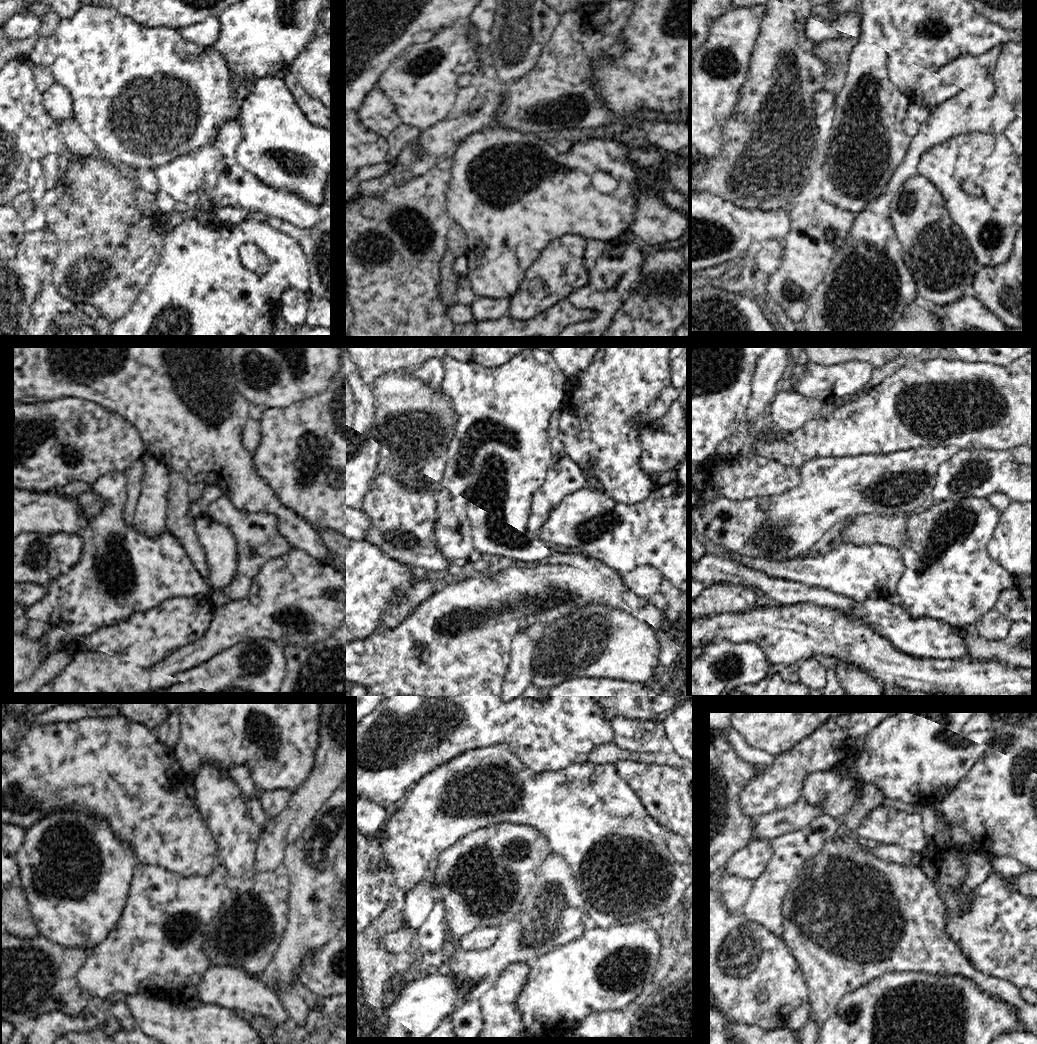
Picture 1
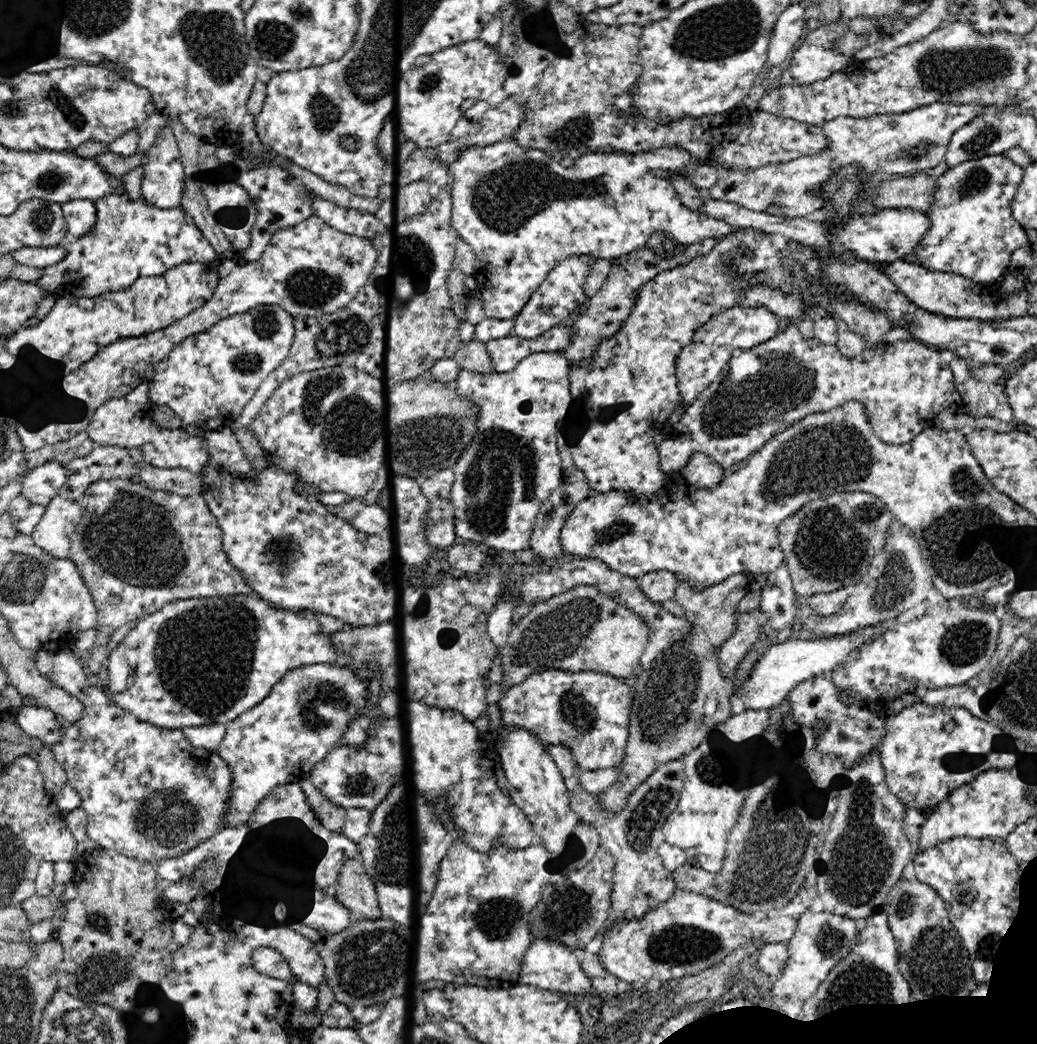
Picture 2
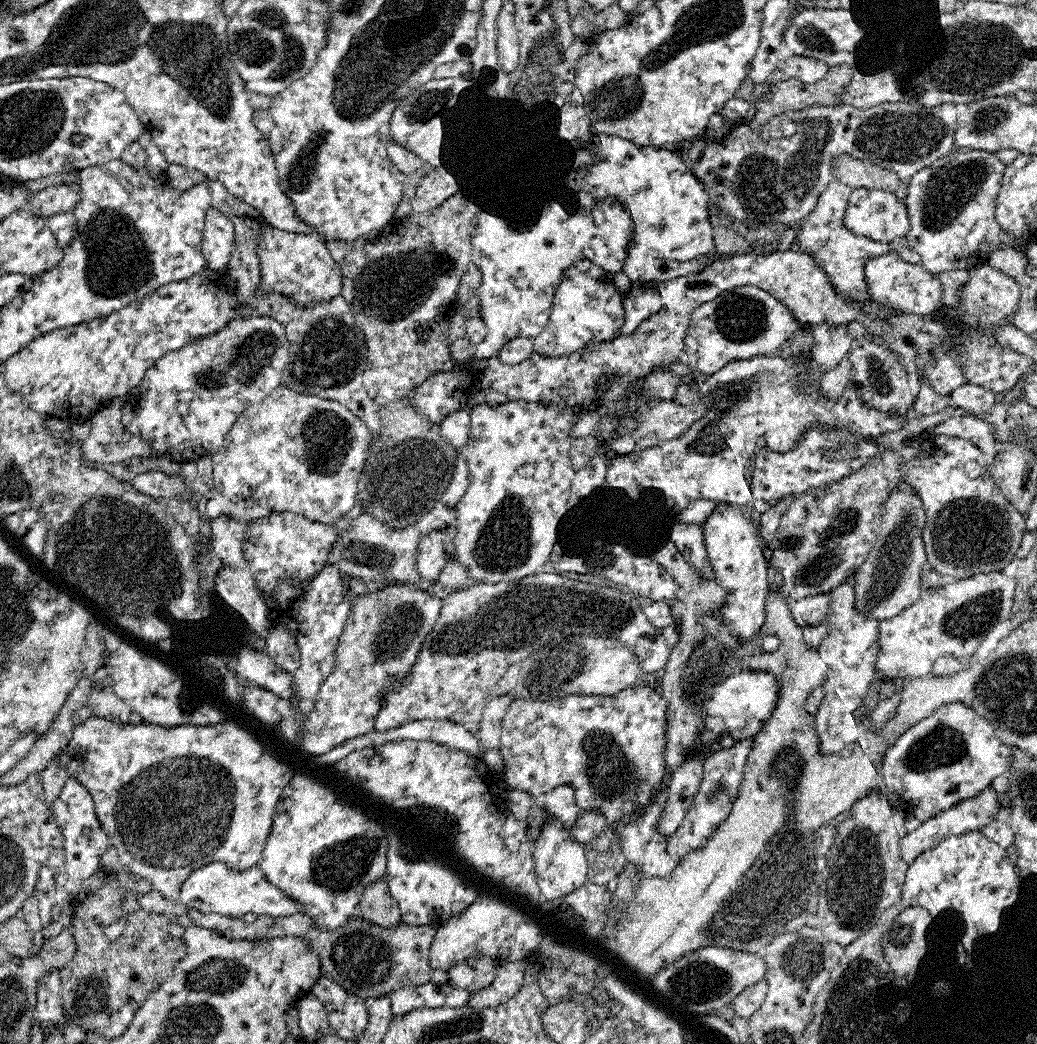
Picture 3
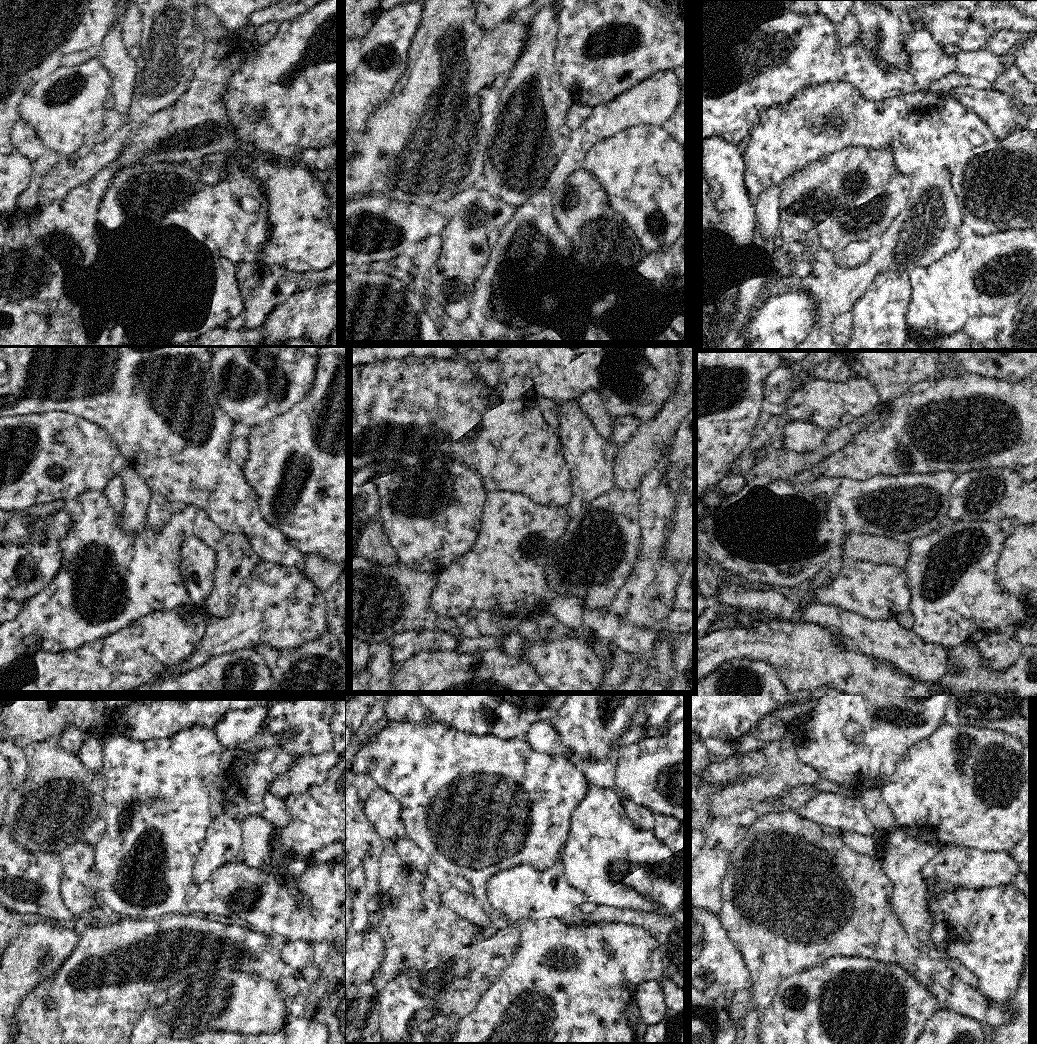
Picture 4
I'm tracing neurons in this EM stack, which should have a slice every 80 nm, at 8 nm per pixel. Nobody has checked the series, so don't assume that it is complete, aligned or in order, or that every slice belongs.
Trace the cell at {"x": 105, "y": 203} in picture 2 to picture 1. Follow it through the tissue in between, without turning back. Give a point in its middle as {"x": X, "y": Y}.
{"x": 121, "y": 572}

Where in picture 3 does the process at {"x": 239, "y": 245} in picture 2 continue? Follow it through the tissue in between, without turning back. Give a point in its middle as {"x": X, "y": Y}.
{"x": 219, "y": 238}

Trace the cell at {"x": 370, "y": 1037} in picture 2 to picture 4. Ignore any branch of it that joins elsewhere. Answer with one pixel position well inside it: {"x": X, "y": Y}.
{"x": 403, "y": 646}

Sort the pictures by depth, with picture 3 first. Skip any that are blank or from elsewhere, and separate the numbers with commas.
3, 4, 1, 2

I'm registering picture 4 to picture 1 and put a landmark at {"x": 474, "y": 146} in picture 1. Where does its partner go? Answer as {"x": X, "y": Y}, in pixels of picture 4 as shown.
{"x": 120, "y": 170}

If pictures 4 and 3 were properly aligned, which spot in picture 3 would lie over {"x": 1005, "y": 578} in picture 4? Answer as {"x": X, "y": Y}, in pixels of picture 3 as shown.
{"x": 1007, "y": 208}

